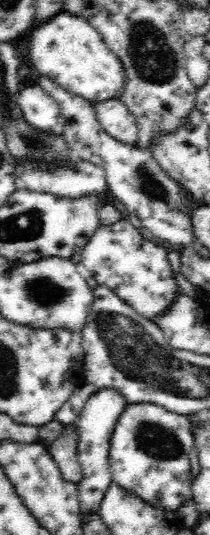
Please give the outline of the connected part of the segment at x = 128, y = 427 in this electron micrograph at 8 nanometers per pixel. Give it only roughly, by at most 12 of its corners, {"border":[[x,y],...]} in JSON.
{"border":[[128,403],[112,480],[147,504],[192,499],[187,416]]}

